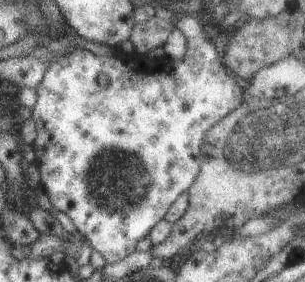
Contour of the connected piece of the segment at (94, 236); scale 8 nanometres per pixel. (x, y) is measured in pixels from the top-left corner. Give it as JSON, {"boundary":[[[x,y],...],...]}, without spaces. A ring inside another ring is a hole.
{"boundary":[[[189,16],[178,17],[174,26],[179,29],[186,41],[185,53],[179,62],[173,62],[165,56],[149,60],[145,55],[132,55],[130,62],[129,59],[121,61],[118,58],[102,58],[91,54],[88,50],[73,48],[66,54],[55,58],[46,67],[41,81],[34,87],[36,102],[31,109],[31,117],[36,136],[31,146],[34,151],[34,161],[38,163],[40,187],[49,198],[51,205],[69,217],[76,231],[84,237],[92,249],[103,256],[107,264],[115,263],[133,252],[137,241],[148,235],[149,230],[165,215],[173,200],[181,192],[187,191],[199,171],[200,147],[205,131],[241,103],[242,89],[235,84],[234,77],[221,62],[221,55],[215,51],[213,44],[204,36],[202,27],[197,20]],[[100,73],[109,77],[107,87],[97,85],[97,75]]]}

